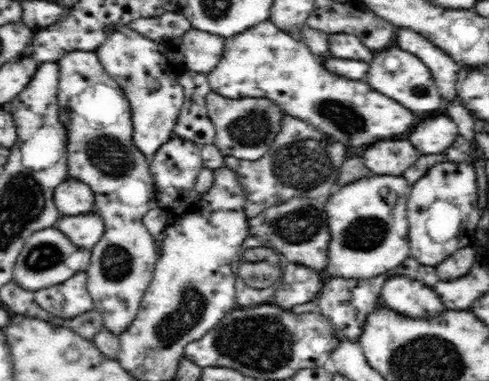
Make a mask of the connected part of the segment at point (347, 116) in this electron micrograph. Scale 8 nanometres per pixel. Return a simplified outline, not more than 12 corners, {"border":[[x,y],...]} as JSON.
{"border":[[270,20],[226,38],[207,75],[269,98],[351,147],[417,117],[367,81],[325,71]]}

